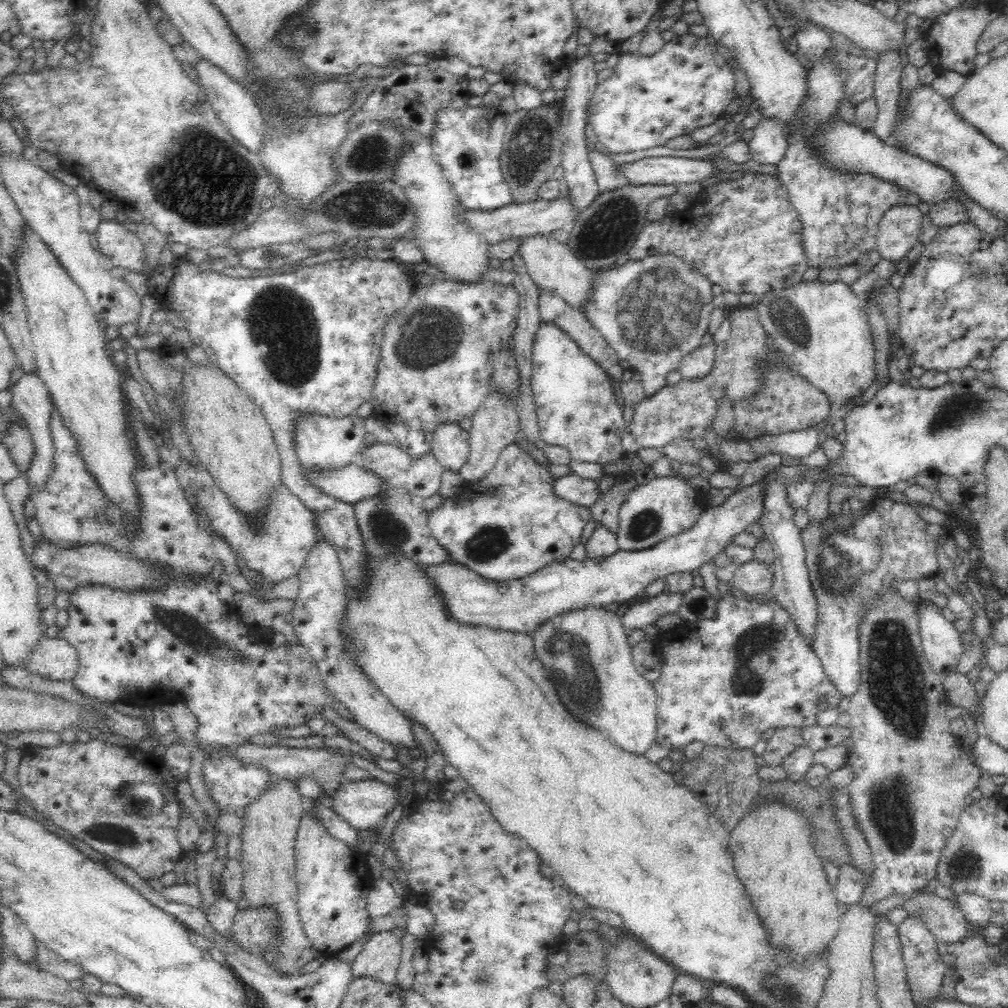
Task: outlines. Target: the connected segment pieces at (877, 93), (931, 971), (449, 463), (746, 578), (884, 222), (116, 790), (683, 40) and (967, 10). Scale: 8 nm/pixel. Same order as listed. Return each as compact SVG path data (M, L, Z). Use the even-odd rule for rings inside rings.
M885 53L877 56L877 68L873 89L873 98L877 101L878 114L870 130L878 140L891 142L892 130L898 123L897 104L899 100L900 80L903 66L898 53Z
M910 915L902 920L897 926L897 935L902 947L903 959L907 970L907 983L911 988L912 995L916 1004L926 1006L928 1001L934 1000L940 993L942 986L942 977L946 970L946 963L942 961L938 953L938 941L926 927L924 920L920 915Z
M440 424L434 431L431 452L445 471L460 473L470 452L467 425Z
M750 560L734 572L738 592L748 597L756 594L770 595L774 585L774 571L771 566L758 560Z
M894 204L881 216L876 246L881 258L897 263L918 242L924 213L916 205Z
M102 738L90 739L86 743L77 740L73 744L62 743L57 747L48 748L29 746L23 748L23 751L24 756L17 771L19 788L38 812L42 812L56 826L64 828L94 850L130 865L142 878L159 878L162 874L174 870L177 861L185 854L177 841L182 812L180 803L174 796L176 783L164 768L160 755L153 754L148 748L115 745ZM134 784L158 786L158 816L154 816L154 820L134 818L130 812L124 810L120 792Z
M684 33L665 42L664 47L652 56L643 56L639 51L620 53L614 72L608 80L596 85L590 98L589 119L597 136L596 146L612 154L666 146L668 140L686 136L725 117L726 106L737 94L733 68L705 39Z
M973 3L966 4L965 8L952 10L948 14L943 14L934 19L926 39L928 40L928 54L930 64L939 74L956 72L968 77L976 70L976 59L979 55L977 47L978 40L984 29L1000 14L992 6L986 4Z

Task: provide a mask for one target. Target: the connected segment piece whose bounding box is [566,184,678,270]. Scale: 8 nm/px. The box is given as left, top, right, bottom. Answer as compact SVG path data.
M626 186L620 190L612 190L599 194L573 220L573 229L566 241L574 256L590 269L605 269L612 266L622 252L629 252L642 232L644 226L650 224L646 220L648 207L657 198L671 197L676 193L676 186Z

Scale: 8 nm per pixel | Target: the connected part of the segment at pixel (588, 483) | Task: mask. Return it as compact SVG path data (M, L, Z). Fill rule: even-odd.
M570 472L564 476L553 478L551 487L556 496L574 504L589 507L594 504L595 500L598 500L598 497L602 496L602 494L597 495L597 483L592 480L582 479Z

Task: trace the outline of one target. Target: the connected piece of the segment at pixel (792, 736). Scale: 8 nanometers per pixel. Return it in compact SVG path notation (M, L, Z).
M782 727L775 730L759 761L771 767L781 766L786 756L804 747L804 735L800 727Z

